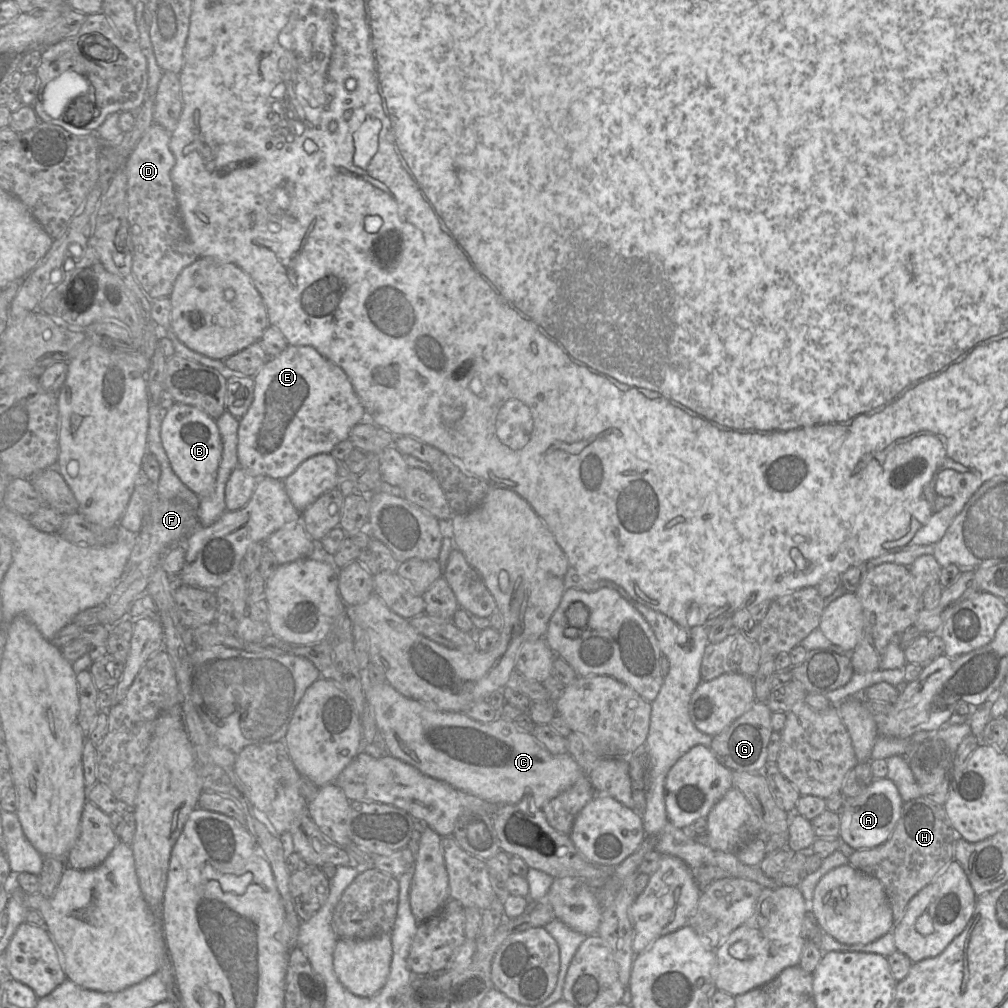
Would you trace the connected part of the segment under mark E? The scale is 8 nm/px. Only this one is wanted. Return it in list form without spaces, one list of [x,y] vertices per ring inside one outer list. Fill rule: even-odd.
[[[288,345],[278,356],[269,358],[263,367],[253,377],[253,380],[253,401],[246,414],[241,419],[239,419],[237,455],[238,466],[241,467],[247,474],[255,478],[268,476],[279,480],[285,479],[291,475],[303,461],[307,460],[308,458],[322,453],[330,453],[339,442],[349,438],[349,433],[356,424],[366,419],[364,405],[348,375],[342,368],[325,358],[311,346]]]

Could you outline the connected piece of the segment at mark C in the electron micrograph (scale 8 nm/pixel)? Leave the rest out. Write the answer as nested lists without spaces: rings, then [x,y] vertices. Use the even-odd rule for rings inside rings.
[[[387,682],[372,684],[364,695],[374,709],[377,728],[385,739],[388,754],[416,767],[426,776],[492,804],[516,804],[524,797],[531,797],[542,809],[548,801],[570,788],[583,773],[570,753],[550,753],[531,733],[519,730],[513,721],[497,718],[490,723],[481,723],[463,712],[443,711],[435,705],[407,698]]]

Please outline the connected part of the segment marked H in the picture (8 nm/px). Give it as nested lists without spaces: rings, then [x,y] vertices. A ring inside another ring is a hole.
[[[921,796],[903,803],[900,818],[888,840],[874,848],[855,850],[848,861],[882,883],[896,925],[909,901],[954,860],[956,837],[944,806]]]

